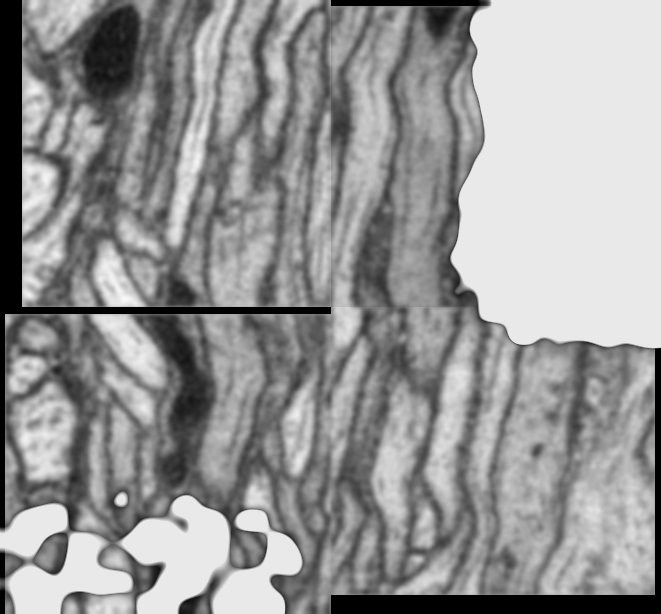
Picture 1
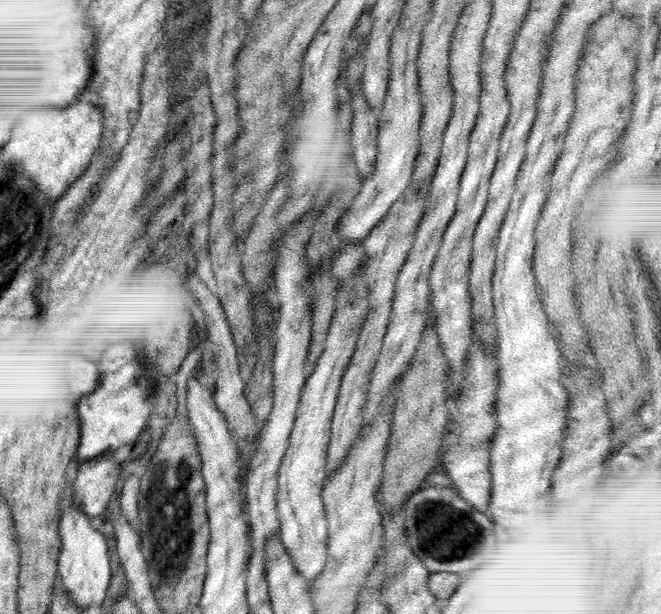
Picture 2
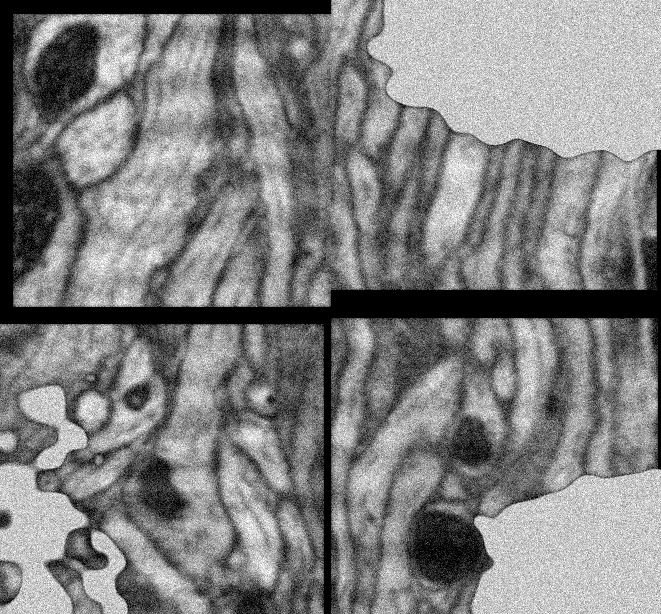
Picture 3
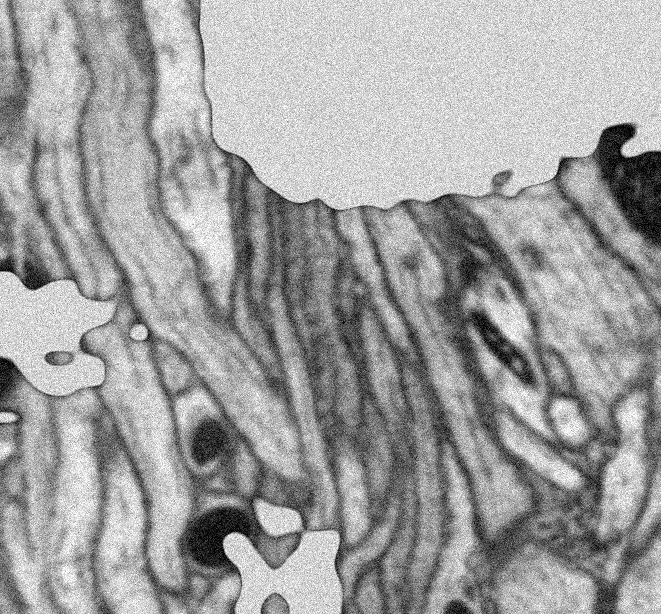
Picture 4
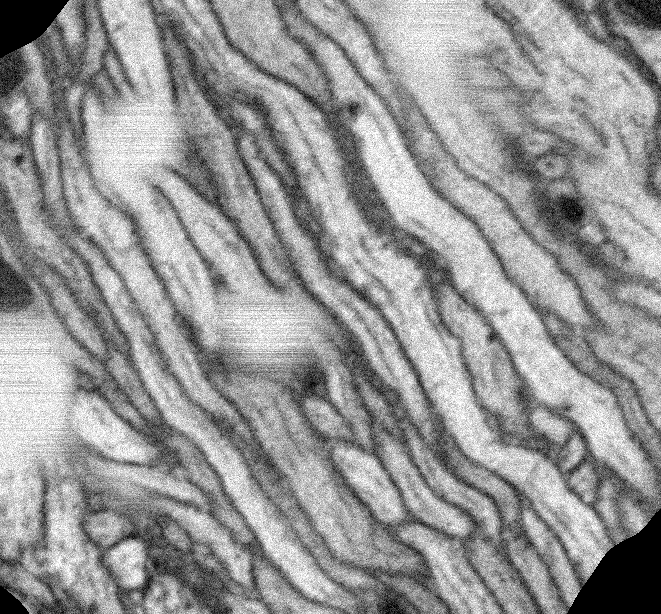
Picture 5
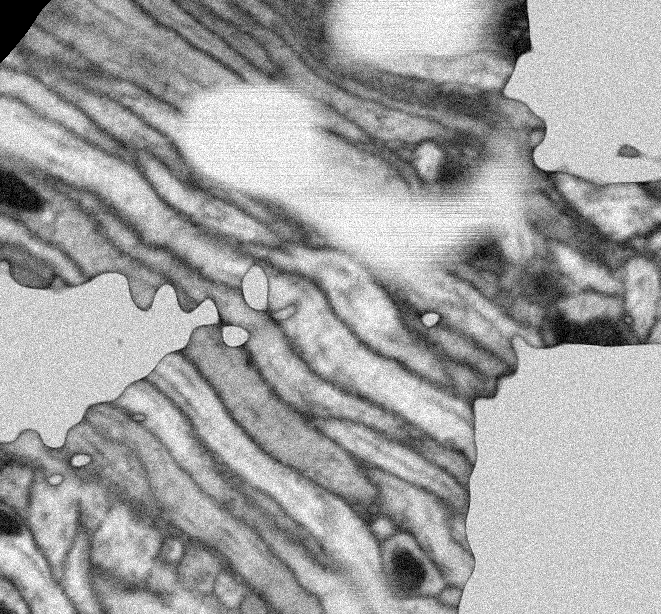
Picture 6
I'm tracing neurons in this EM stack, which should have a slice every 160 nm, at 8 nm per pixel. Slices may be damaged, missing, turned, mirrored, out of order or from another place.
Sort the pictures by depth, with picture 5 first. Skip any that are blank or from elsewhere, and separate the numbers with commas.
5, 1, 6, 2, 3, 4

